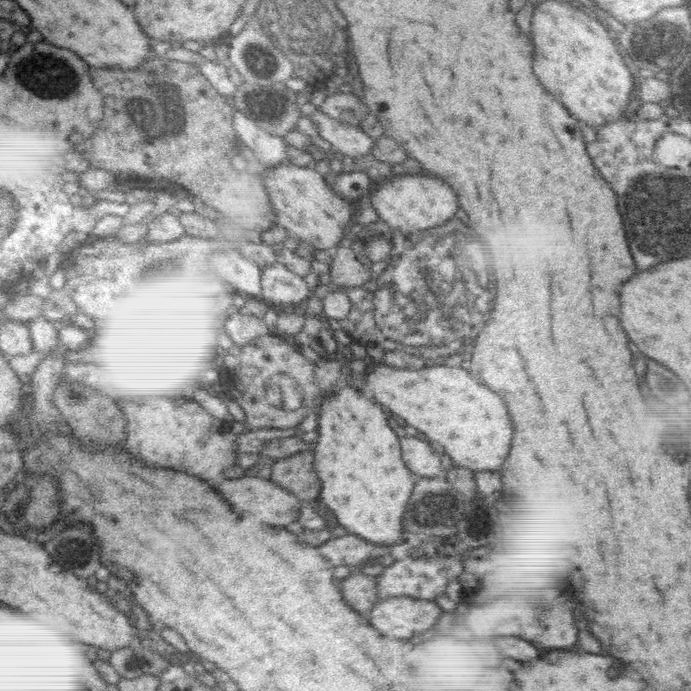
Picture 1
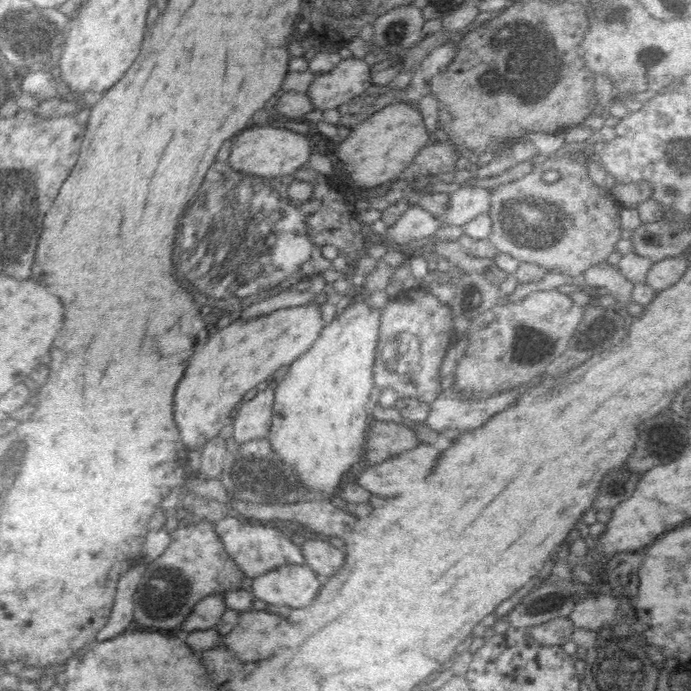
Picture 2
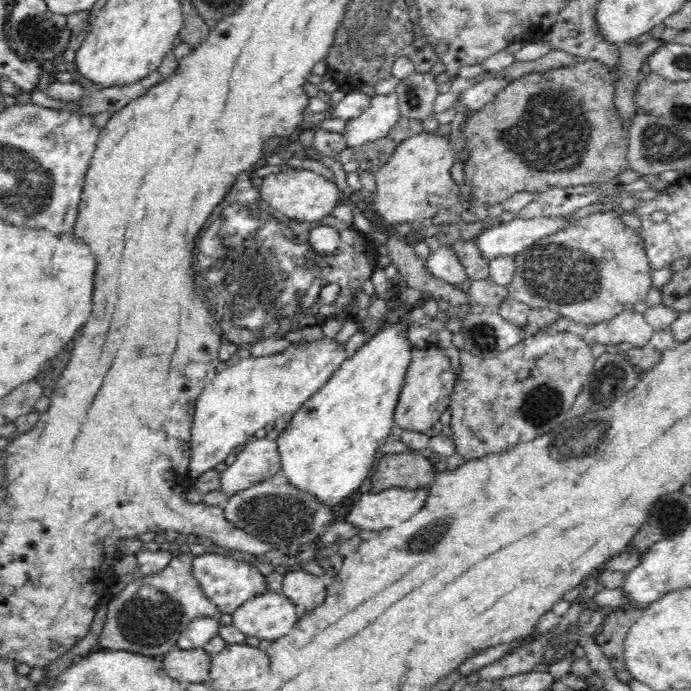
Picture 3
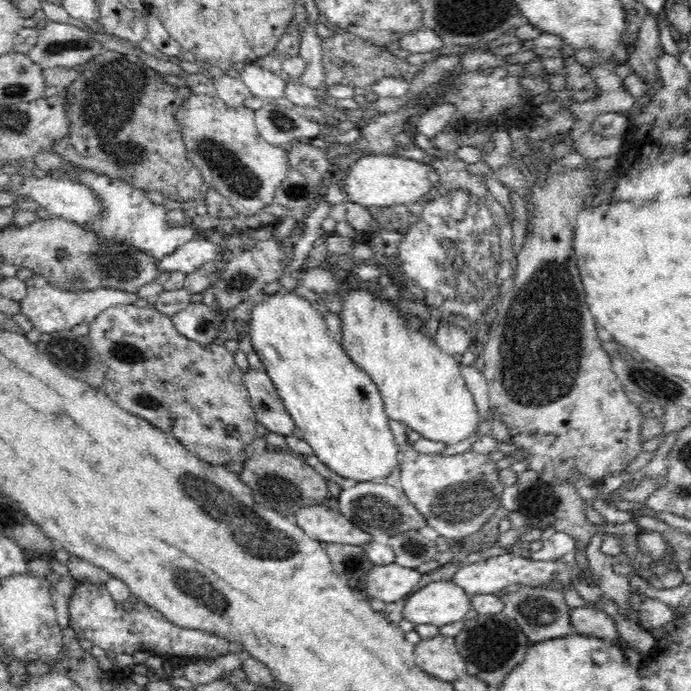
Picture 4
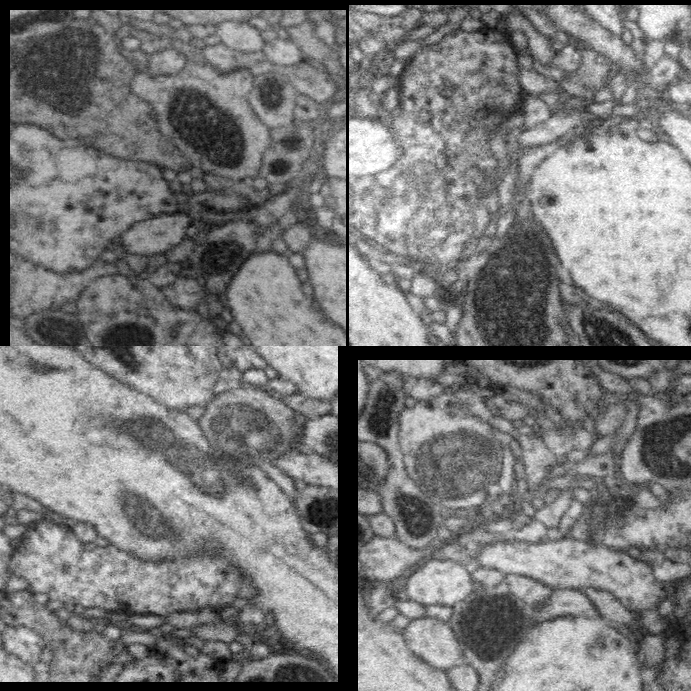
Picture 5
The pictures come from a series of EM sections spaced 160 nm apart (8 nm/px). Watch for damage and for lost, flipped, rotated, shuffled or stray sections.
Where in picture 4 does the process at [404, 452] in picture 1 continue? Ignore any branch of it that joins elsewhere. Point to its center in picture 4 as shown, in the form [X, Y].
[458, 491]

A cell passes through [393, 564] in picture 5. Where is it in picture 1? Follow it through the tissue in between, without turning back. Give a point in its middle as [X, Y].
[360, 590]

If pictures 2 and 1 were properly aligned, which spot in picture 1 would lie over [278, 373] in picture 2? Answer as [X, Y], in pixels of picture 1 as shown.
[399, 419]

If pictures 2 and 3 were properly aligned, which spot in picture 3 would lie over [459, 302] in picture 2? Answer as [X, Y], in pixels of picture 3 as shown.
[475, 347]

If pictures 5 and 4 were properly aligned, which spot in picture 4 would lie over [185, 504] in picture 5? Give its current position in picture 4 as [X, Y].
[217, 558]

